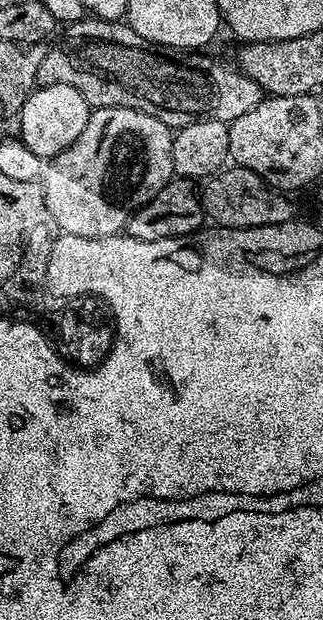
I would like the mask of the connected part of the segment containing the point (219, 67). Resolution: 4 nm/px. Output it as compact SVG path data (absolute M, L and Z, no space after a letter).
M84 19L66 26L62 32L63 38L48 48L45 59L41 59L41 67L37 67L36 86L65 83L81 91L88 105L95 109L132 109L153 115L153 119L161 119L161 123L169 127L178 127L198 121L229 123L245 115L245 111L257 107L257 103L261 103L265 96L263 88L234 64L226 65L215 57L202 57L204 54L199 51L174 49L141 39L141 35L137 35L137 31L133 31L122 20Z

